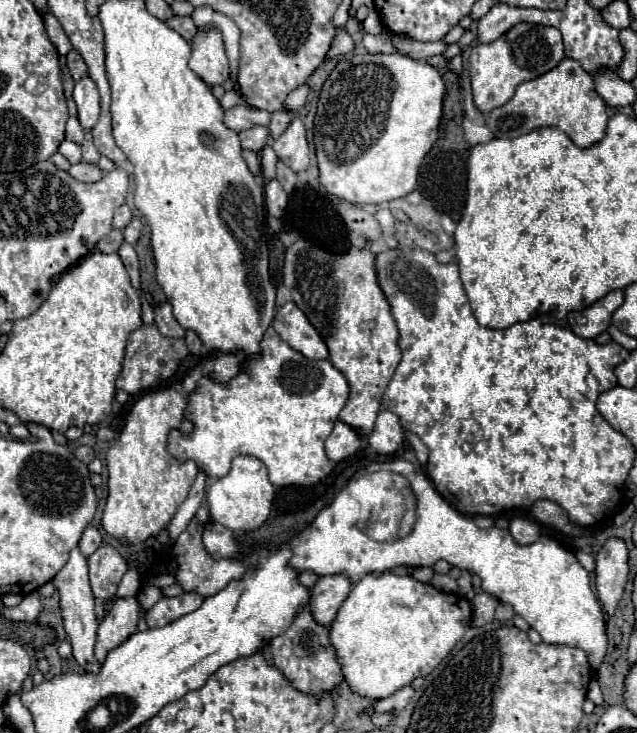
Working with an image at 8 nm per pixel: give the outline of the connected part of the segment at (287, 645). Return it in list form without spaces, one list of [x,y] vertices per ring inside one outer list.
[[[308,609],[300,611],[294,617],[288,633],[282,633],[270,641],[270,653],[274,665],[284,673],[284,677],[304,693],[320,695],[324,691],[332,691],[332,687],[342,681],[342,673],[338,669],[338,663],[334,661],[334,649],[328,639],[328,629],[318,625]]]

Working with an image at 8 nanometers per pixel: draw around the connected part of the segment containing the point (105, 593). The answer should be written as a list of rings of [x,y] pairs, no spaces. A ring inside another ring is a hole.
[[[102,545],[88,557],[88,567],[92,593],[96,597],[96,617],[98,621],[102,621],[102,617],[106,615],[104,603],[108,601],[108,597],[116,595],[118,583],[128,571],[128,565],[112,545]]]

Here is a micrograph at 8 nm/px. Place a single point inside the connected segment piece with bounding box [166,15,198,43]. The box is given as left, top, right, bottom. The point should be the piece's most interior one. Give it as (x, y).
(185, 26)

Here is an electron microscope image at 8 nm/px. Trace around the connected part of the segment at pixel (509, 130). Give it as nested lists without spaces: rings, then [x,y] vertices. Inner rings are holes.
[[[564,59],[558,67],[538,79],[518,85],[514,97],[494,109],[486,119],[494,137],[520,137],[538,127],[558,127],[566,133],[576,147],[592,147],[604,139],[608,125],[608,111],[604,99],[596,93],[594,79],[574,59]]]

